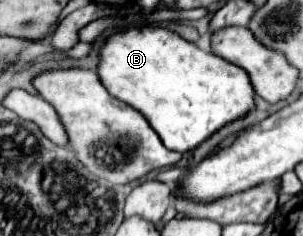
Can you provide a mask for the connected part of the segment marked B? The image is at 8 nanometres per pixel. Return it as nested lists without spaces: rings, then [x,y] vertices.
[[[142,25],[142,27],[132,27],[128,31],[110,35],[106,43],[100,47],[96,71],[106,91],[110,91],[112,97],[144,113],[144,117],[148,119],[152,129],[158,133],[162,143],[168,149],[180,151],[180,153],[192,151],[196,145],[208,139],[222,125],[238,119],[240,115],[248,113],[254,107],[256,93],[244,69],[224,61],[222,57],[210,51],[198,49],[194,43],[184,41],[178,33],[164,27]]]

